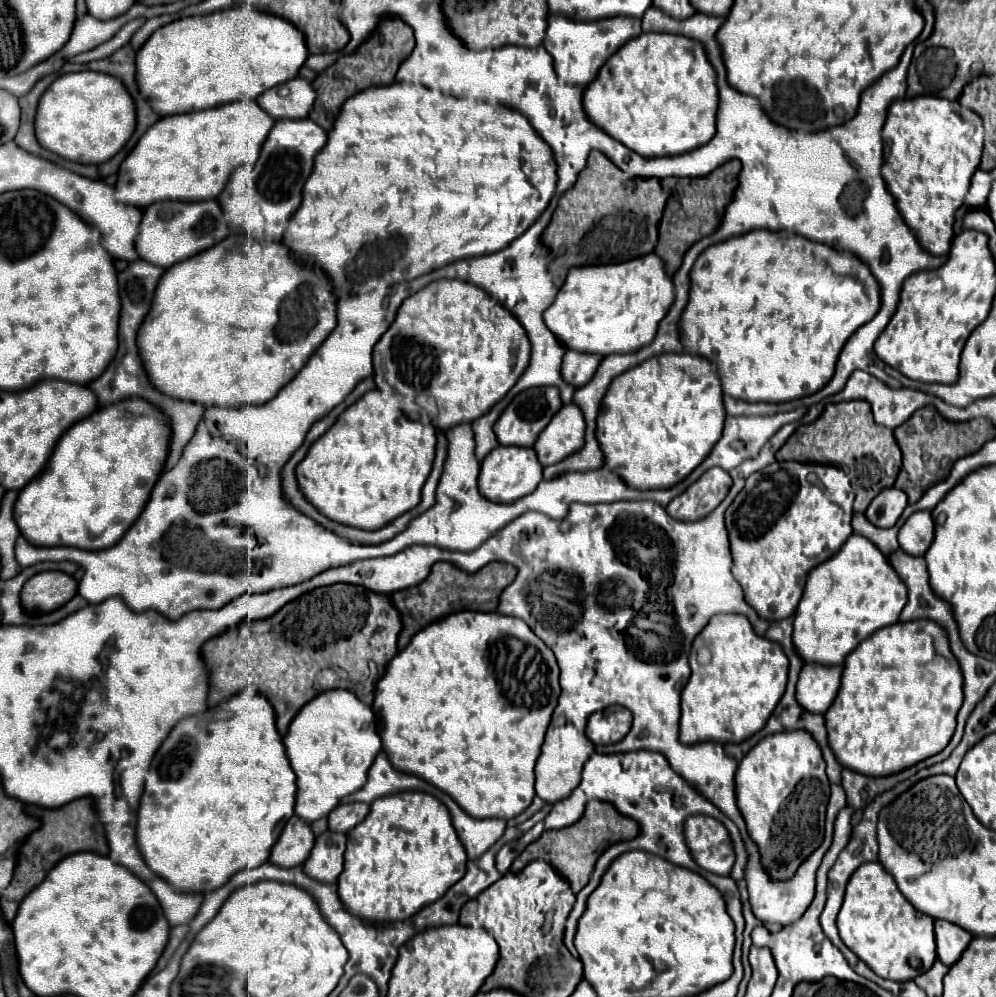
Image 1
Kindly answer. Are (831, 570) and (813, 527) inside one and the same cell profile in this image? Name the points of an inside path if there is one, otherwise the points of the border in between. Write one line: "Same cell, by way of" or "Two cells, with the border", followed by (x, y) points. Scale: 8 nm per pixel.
Two cells, with the border (794, 616), (798, 603), (805, 591), (808, 575), (823, 562), (831, 559), (832, 555), (840, 551), (844, 543), (850, 538), (850, 535), (853, 534)

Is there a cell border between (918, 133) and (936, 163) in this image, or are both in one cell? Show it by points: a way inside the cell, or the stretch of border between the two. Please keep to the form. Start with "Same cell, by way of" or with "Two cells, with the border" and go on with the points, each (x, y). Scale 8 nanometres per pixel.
Same cell, by way of (932, 154)

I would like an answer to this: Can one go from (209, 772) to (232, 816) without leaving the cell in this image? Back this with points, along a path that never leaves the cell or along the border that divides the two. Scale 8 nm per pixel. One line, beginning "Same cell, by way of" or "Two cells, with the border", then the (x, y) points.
Same cell, by way of (221, 797)

